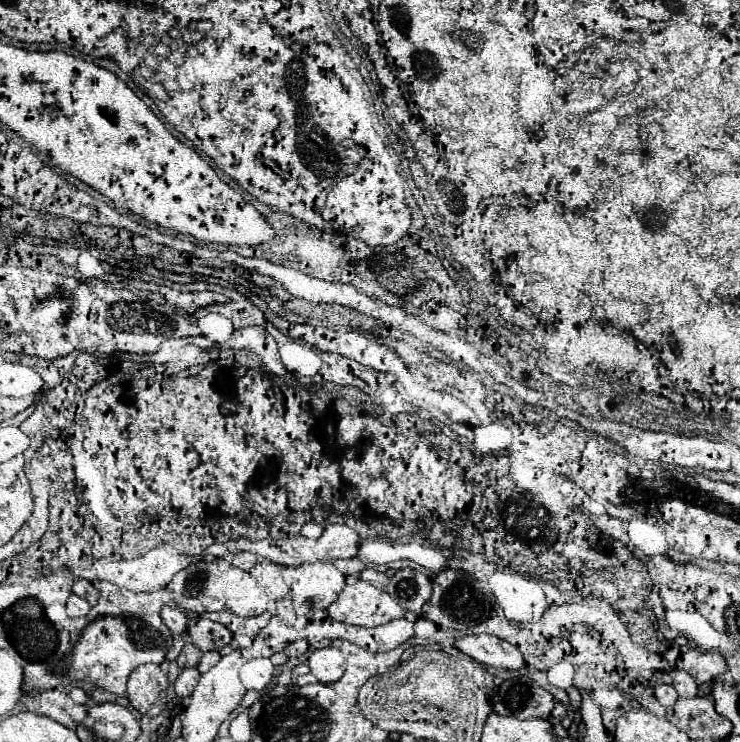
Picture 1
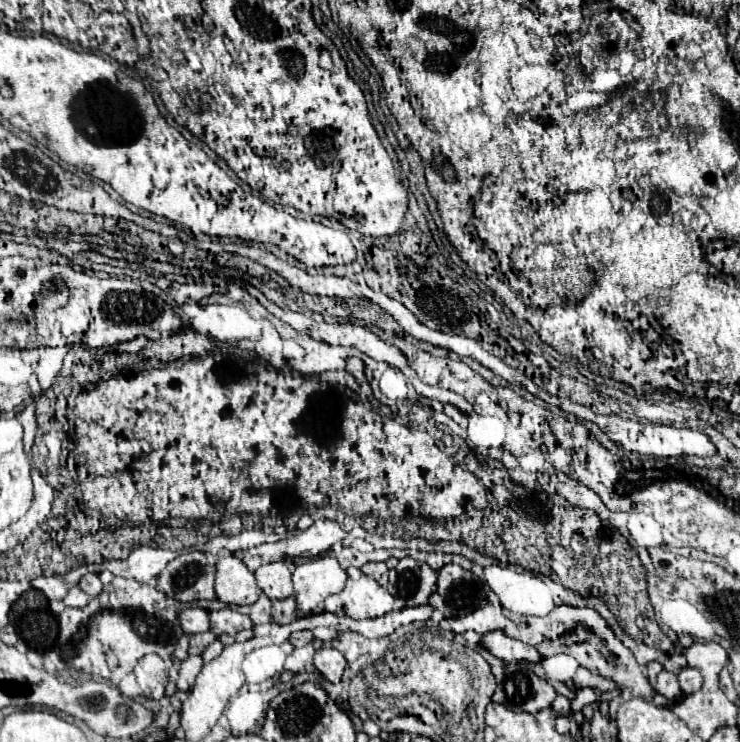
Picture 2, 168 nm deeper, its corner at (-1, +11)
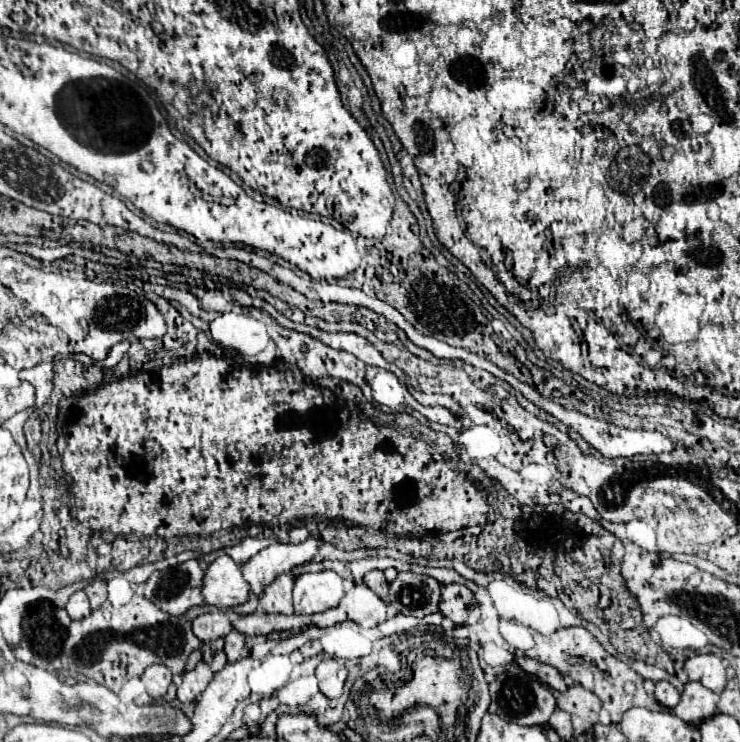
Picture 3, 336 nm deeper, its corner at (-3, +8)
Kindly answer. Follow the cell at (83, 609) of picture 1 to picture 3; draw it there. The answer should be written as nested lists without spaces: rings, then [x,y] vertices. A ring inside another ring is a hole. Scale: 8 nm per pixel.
[[[85,591],[73,593],[69,597],[65,609],[67,609],[67,613],[69,613],[71,619],[83,619],[83,617],[87,617],[91,613],[91,607],[89,607],[89,599],[87,599]]]

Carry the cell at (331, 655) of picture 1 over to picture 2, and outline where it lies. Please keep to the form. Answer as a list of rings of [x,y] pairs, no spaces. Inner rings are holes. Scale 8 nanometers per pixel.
[[[319,648],[315,652],[315,668],[331,684],[337,684],[341,680],[345,666],[347,666],[345,656],[335,648]]]

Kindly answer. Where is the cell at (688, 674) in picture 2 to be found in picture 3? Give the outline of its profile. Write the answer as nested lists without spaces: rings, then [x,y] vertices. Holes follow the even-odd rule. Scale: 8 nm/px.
[[[689,681],[681,693],[679,705],[673,709],[673,713],[687,721],[687,723],[699,723],[707,717],[713,717],[717,713],[717,701],[719,695],[709,691],[697,681]]]

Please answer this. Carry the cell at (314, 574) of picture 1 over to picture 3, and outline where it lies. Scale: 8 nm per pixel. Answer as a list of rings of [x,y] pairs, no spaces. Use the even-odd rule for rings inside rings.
[[[335,571],[303,573],[295,579],[293,601],[301,615],[315,615],[335,607],[343,597],[343,579]]]

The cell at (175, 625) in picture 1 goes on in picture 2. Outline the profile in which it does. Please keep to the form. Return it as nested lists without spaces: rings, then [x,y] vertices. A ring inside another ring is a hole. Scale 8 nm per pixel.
[[[185,608],[179,614],[181,626],[187,634],[197,634],[197,632],[207,632],[211,628],[209,622],[209,612],[205,608]]]

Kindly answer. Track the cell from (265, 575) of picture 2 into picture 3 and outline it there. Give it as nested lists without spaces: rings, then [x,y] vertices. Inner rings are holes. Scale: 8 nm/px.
[[[283,573],[283,575],[277,575],[277,579],[269,587],[265,587],[265,591],[259,597],[265,613],[293,615],[293,599],[291,599],[293,581],[295,577],[291,573]]]

